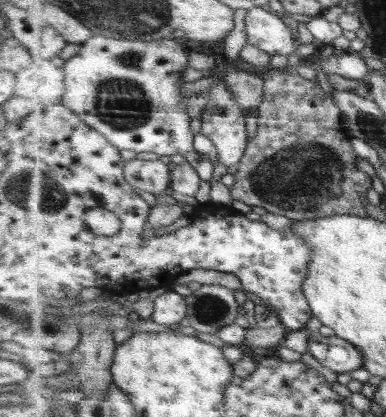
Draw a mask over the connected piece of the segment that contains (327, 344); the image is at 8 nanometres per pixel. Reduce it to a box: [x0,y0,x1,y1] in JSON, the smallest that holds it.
[311,335,364,374]

